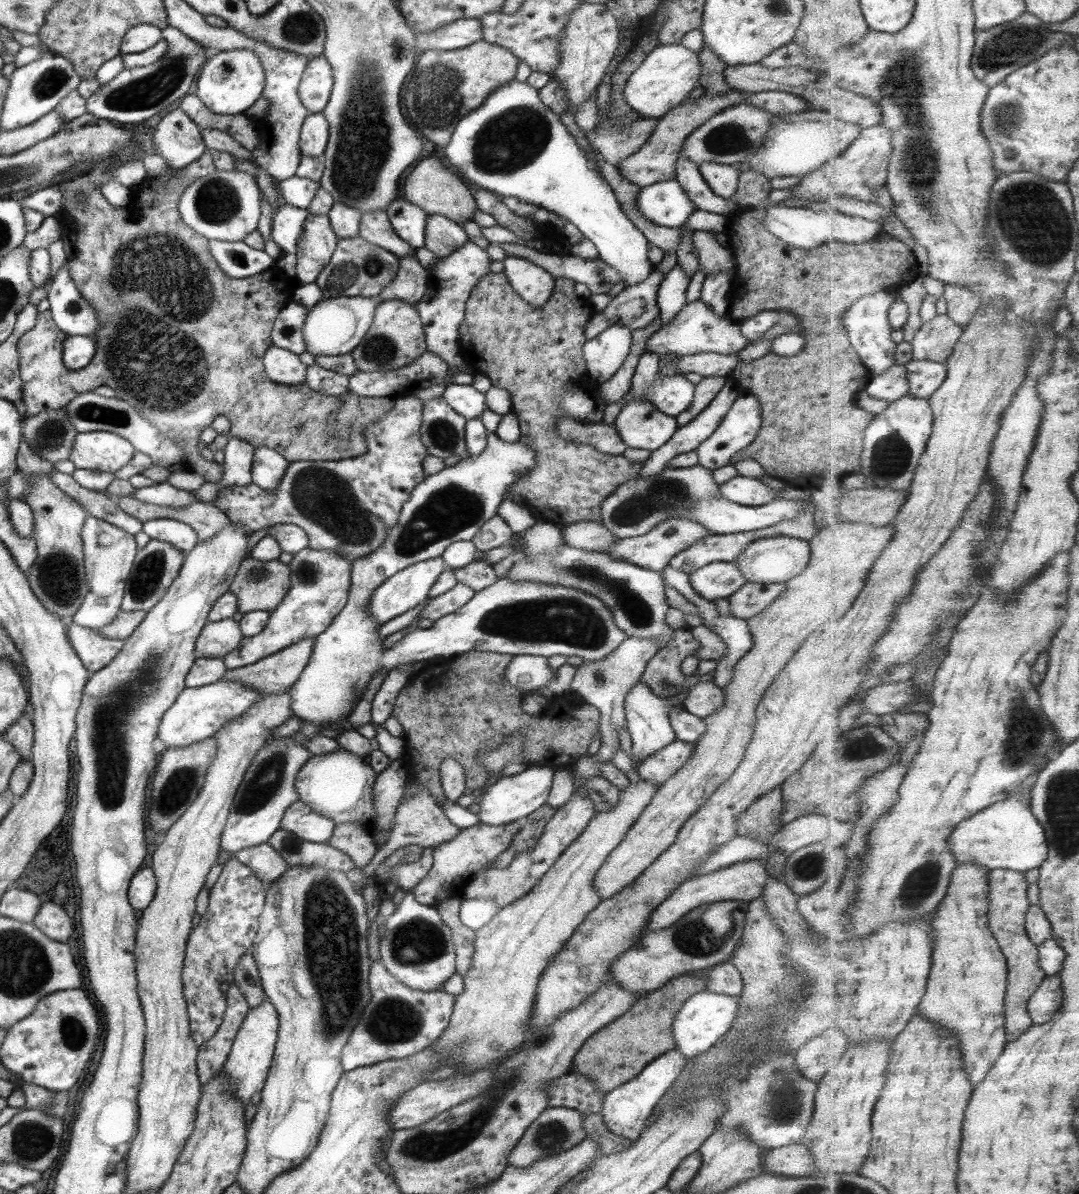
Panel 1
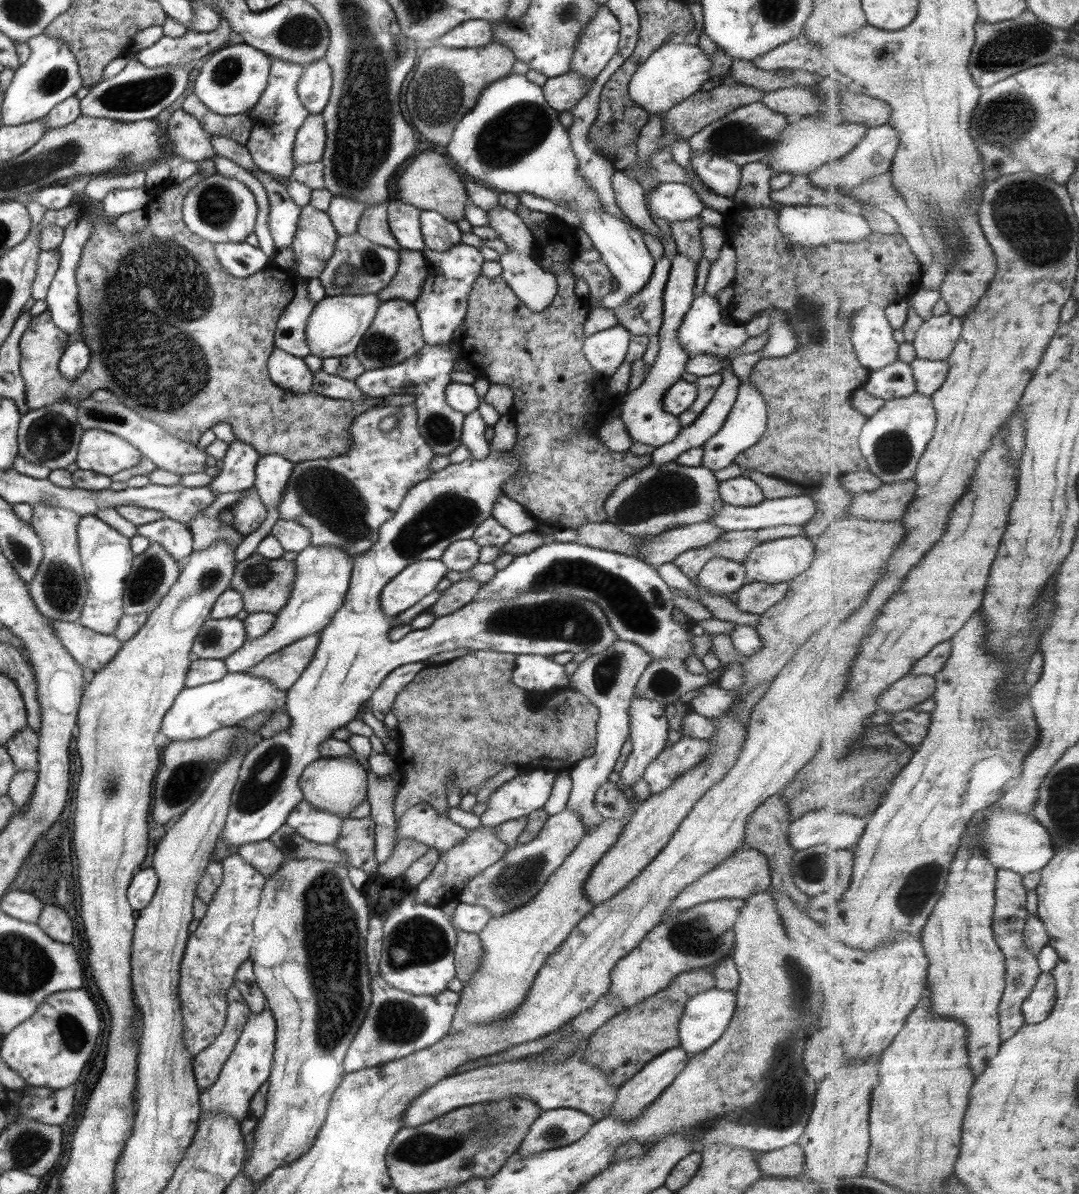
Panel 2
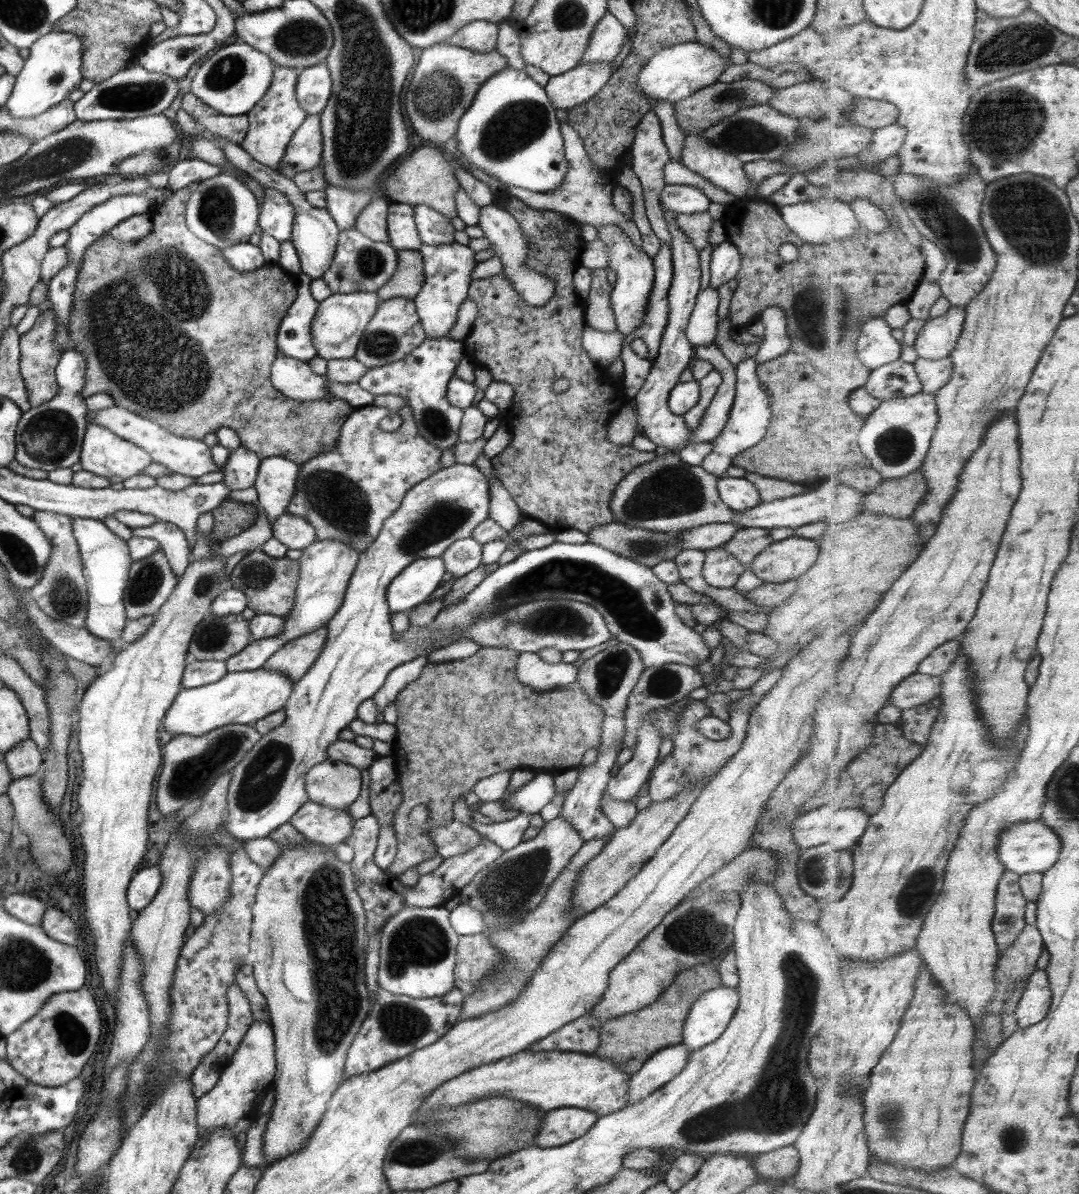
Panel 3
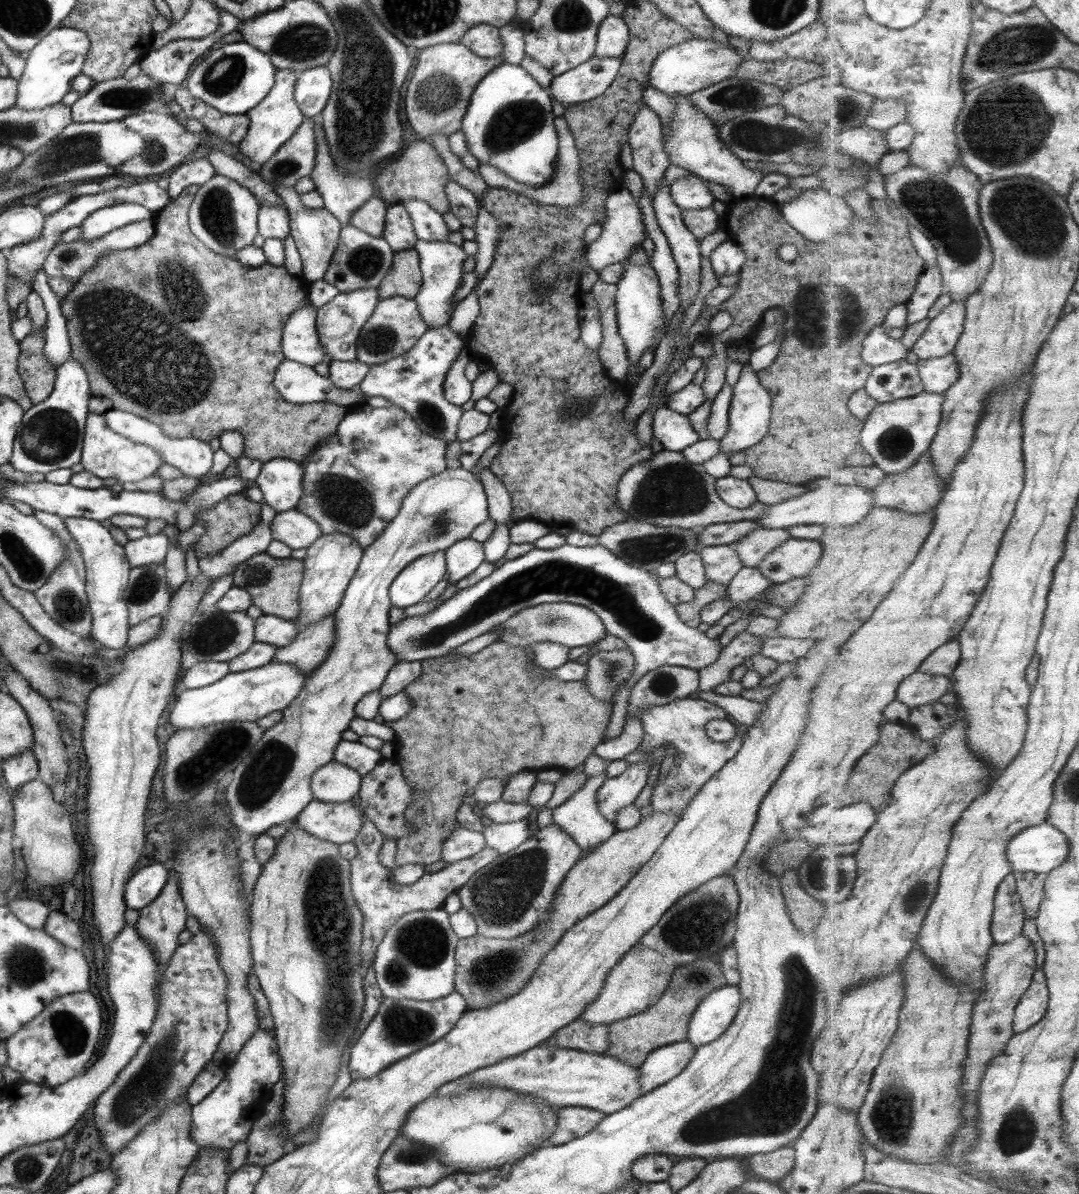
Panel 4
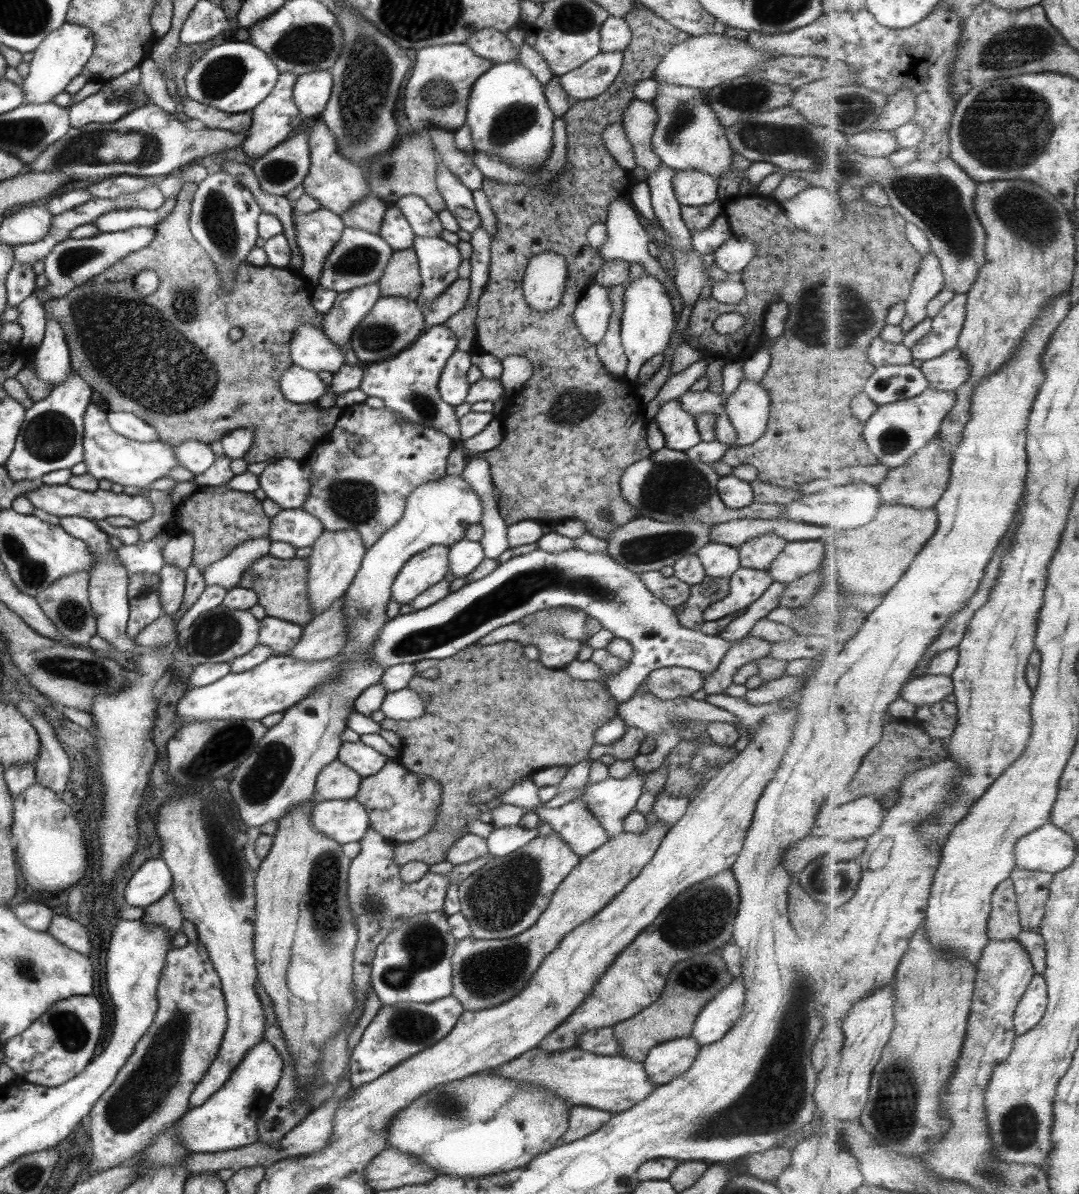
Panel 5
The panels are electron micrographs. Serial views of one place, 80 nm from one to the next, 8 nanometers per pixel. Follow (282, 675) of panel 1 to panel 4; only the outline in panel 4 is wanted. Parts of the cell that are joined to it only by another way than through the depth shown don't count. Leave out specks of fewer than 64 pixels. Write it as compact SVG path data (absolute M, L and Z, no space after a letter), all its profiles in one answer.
M325 615L299 630L293 642L276 648L271 661L284 662L296 666L302 673L309 673L327 658L333 643L334 616Z

